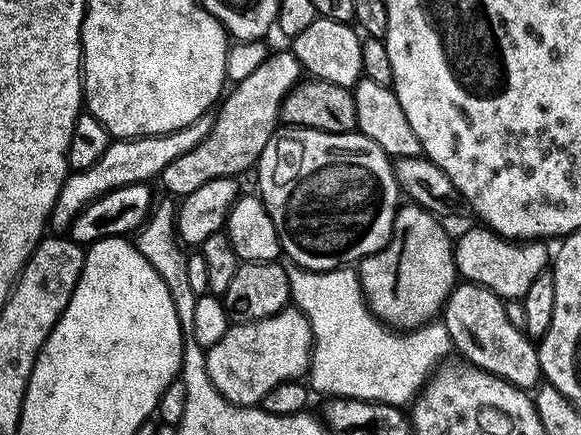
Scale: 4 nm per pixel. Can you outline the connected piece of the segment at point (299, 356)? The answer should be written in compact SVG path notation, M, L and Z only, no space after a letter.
M295 306L283 308L281 312L265 320L255 320L249 324L233 323L206 352L206 370L210 374L210 382L214 382L214 386L231 404L245 406L259 405L266 394L274 390L274 386L303 377L303 372L305 375L309 371L311 363L312 327L303 312Z

